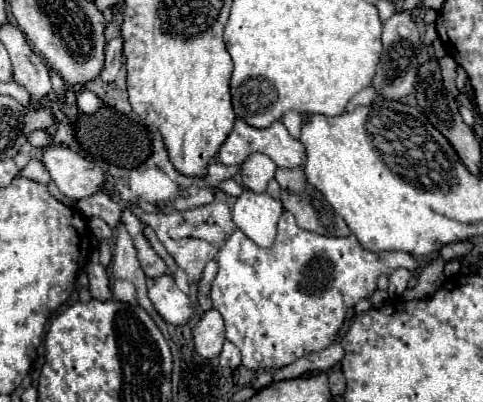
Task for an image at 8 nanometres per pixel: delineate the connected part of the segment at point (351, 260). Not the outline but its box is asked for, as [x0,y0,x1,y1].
[210,212,418,370]

